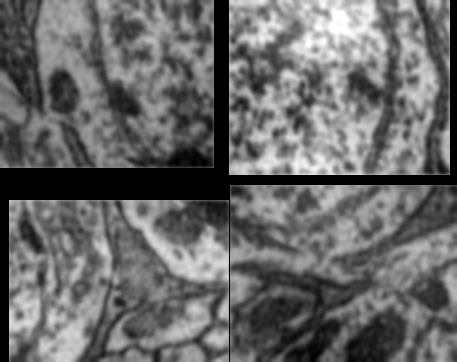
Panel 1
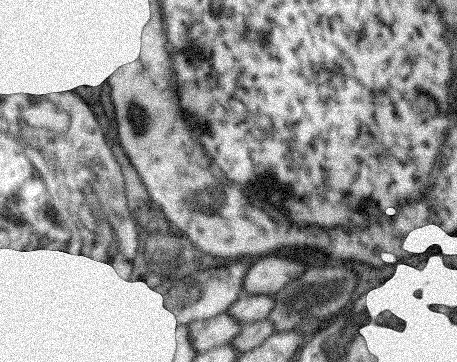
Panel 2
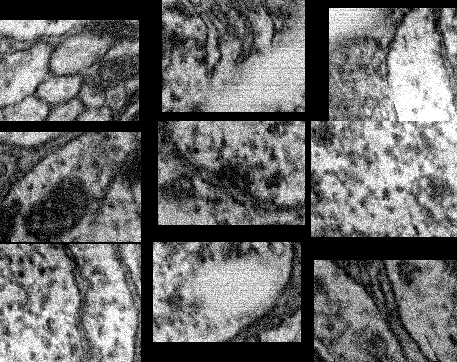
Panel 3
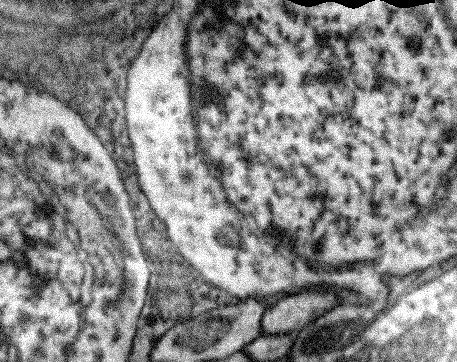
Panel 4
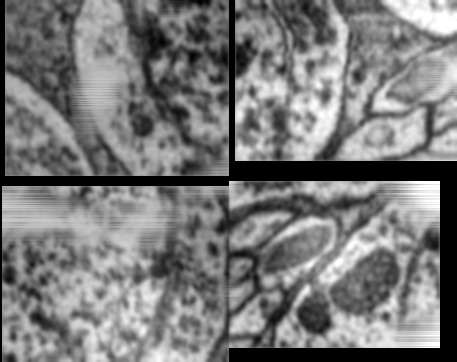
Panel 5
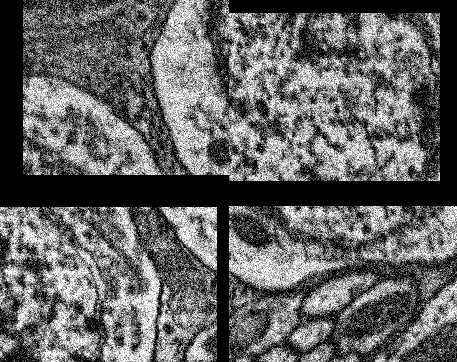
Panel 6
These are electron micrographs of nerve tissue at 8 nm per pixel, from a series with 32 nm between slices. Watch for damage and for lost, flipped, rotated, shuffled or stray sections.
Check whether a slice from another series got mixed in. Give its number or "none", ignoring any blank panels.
none

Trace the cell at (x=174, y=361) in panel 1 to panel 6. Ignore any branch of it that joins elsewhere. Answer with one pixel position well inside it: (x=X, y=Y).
(x=277, y=361)

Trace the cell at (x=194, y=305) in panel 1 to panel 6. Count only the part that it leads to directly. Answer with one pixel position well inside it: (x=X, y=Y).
(x=266, y=322)

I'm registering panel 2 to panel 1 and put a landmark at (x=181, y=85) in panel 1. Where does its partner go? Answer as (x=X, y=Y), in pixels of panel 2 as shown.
(x=255, y=109)

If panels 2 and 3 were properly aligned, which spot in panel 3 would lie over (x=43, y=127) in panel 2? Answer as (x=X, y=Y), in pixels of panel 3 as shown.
(x=321, y=314)

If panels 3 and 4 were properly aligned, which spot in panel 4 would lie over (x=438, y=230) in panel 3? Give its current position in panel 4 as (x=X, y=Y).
(x=341, y=160)

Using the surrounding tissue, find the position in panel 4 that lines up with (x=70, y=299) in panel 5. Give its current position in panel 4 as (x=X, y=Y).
(x=347, y=183)

